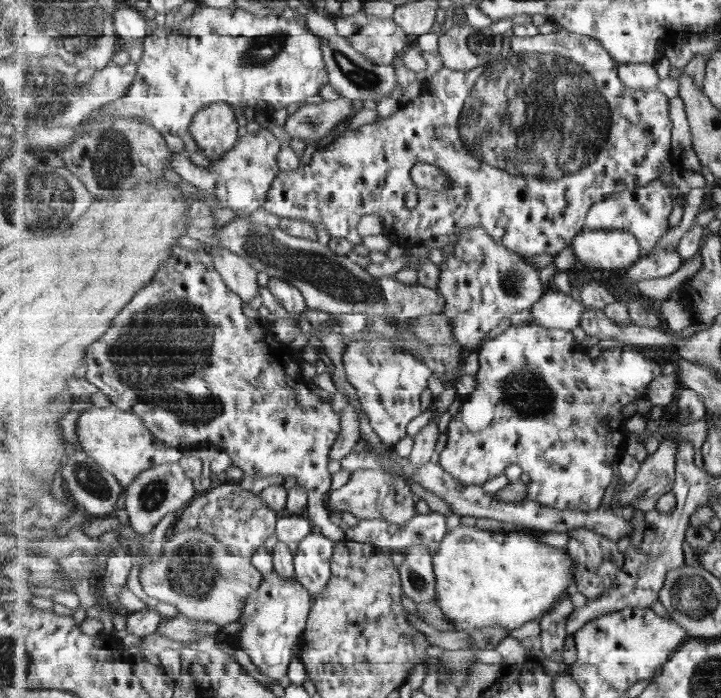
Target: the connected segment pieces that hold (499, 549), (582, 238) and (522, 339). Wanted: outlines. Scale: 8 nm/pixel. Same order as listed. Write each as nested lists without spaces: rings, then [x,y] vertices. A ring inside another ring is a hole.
[[[459,525],[448,532],[434,555],[434,572],[437,576],[436,605],[455,628],[469,632],[473,628],[504,626],[513,630],[531,620],[538,621],[565,597],[567,588],[576,585],[574,561],[568,549],[550,548],[535,539],[535,532],[526,529],[504,533],[478,530]]]
[[[586,226],[575,235],[569,246],[571,255],[577,258],[578,267],[587,270],[601,269],[604,273],[612,270],[629,269],[640,258],[642,258],[642,244],[639,238],[631,232],[610,231],[610,230],[593,230]]]
[[[541,325],[513,326],[499,335],[498,337],[487,341],[481,346],[479,359],[479,369],[475,374],[477,379],[477,388],[462,399],[459,413],[451,418],[448,424],[447,443],[440,453],[439,463],[453,477],[465,485],[483,486],[492,478],[503,474],[509,466],[516,464],[529,476],[527,487],[527,496],[523,500],[537,501],[543,506],[557,508],[557,510],[580,510],[583,512],[597,510],[606,506],[608,501],[607,490],[611,490],[611,480],[613,480],[613,468],[611,462],[617,462],[627,450],[626,442],[631,439],[631,433],[625,428],[627,418],[623,416],[621,410],[623,406],[633,403],[638,398],[647,398],[651,386],[656,385],[662,377],[662,361],[648,359],[643,356],[641,346],[620,345],[614,348],[606,349],[598,357],[591,358],[588,354],[589,348],[585,348],[575,340],[573,332],[544,327]]]

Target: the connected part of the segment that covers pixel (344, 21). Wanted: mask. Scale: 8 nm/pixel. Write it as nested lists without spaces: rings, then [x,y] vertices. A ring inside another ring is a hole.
[[[359,10],[354,15],[333,16],[337,23],[337,32],[349,39],[351,46],[365,54],[371,61],[378,64],[394,65],[394,61],[407,49],[407,31],[392,16],[389,19],[377,18]]]

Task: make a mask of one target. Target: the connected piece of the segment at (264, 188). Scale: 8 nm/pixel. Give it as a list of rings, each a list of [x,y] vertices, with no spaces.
[[[260,129],[256,134],[239,137],[235,148],[220,159],[213,160],[210,166],[193,164],[187,153],[173,153],[171,167],[197,190],[213,194],[220,206],[232,209],[236,216],[248,216],[251,212],[263,208],[267,194],[280,173],[277,166],[277,154],[281,144],[269,130]]]

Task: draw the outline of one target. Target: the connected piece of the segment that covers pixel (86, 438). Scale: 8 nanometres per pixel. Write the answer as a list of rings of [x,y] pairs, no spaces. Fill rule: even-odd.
[[[94,405],[80,406],[80,414],[76,422],[77,440],[82,450],[104,469],[114,474],[124,489],[135,482],[139,473],[163,463],[177,463],[183,451],[168,447],[139,418],[138,414],[127,412],[117,405],[99,408]]]

